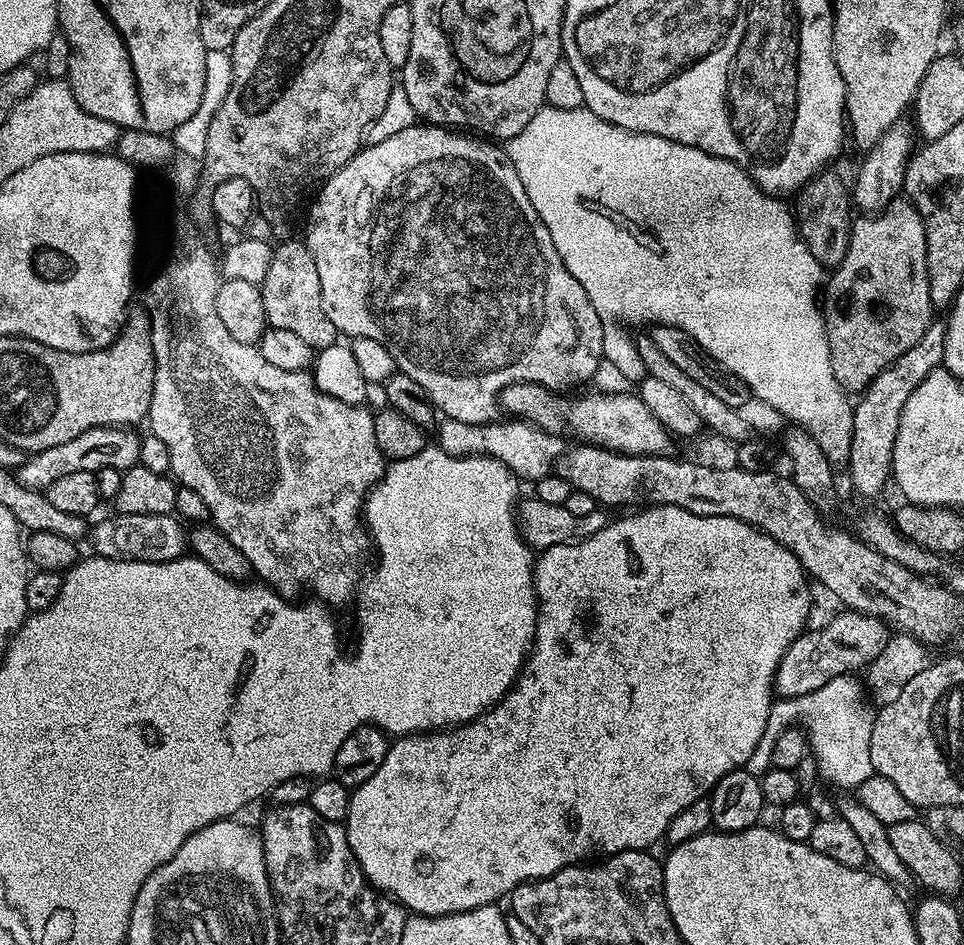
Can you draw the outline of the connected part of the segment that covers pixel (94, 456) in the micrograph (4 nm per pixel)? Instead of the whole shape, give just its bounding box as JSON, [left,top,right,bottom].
[18,426,141,490]

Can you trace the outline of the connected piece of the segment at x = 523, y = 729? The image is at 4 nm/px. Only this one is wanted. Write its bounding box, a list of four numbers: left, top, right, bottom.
[346,504,812,916]

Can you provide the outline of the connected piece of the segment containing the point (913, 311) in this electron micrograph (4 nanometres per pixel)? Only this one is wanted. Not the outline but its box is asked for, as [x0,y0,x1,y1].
[822,198,933,393]

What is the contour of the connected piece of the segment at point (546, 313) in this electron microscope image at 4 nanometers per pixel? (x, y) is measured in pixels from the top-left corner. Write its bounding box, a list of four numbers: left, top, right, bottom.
[307,122,605,424]

